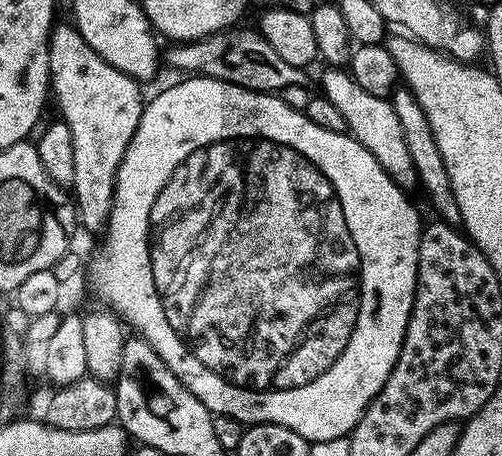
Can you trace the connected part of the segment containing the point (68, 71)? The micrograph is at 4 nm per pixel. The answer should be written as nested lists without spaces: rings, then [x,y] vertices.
[[[57,25],[48,41],[48,51],[50,94],[54,102],[56,98],[59,117],[70,128],[74,140],[74,180],[70,190],[78,207],[78,222],[88,230],[103,231],[116,196],[116,173],[138,128],[146,98],[140,95],[141,83],[106,64],[106,60],[86,44],[75,25]]]

